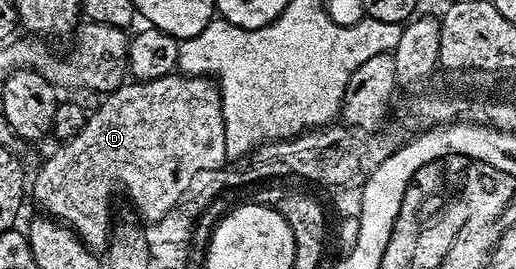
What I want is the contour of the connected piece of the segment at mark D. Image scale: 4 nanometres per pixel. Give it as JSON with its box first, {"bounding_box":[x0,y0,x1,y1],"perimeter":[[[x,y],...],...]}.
{"bounding_box":[31,74,226,250],"perimeter":[[[174,74],[172,76],[164,76],[163,78],[155,78],[154,80],[142,80],[140,82],[126,82],[121,87],[108,93],[104,97],[105,100],[97,109],[88,113],[83,130],[79,130],[79,134],[75,134],[75,138],[58,143],[57,149],[46,158],[41,164],[41,169],[37,172],[37,177],[31,180],[31,196],[34,196],[50,217],[56,221],[64,222],[72,228],[86,247],[92,250],[104,249],[109,243],[111,235],[111,221],[113,216],[113,191],[116,190],[117,184],[122,184],[129,191],[129,196],[133,199],[135,207],[141,211],[140,219],[145,222],[154,220],[162,220],[167,213],[174,211],[178,207],[177,204],[189,192],[189,187],[193,184],[193,179],[200,177],[206,172],[212,172],[214,169],[220,168],[226,163],[225,154],[225,123],[223,122],[223,106],[221,105],[221,89],[217,87],[212,79],[203,76],[186,76],[184,74]]]}

